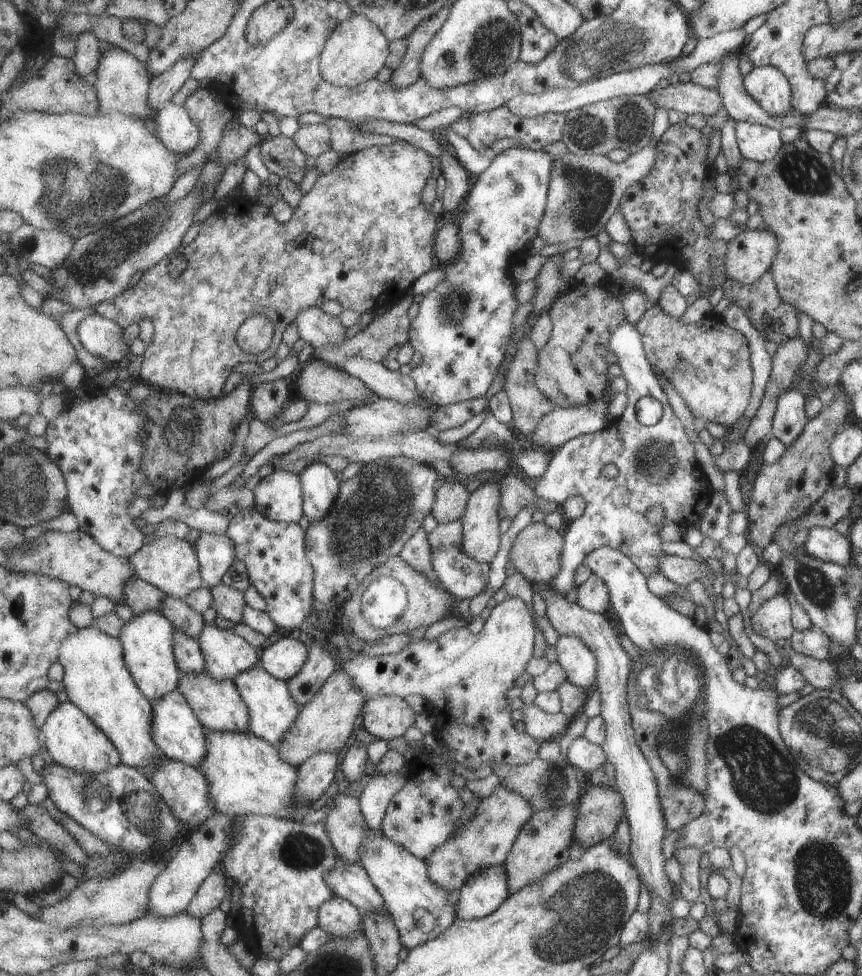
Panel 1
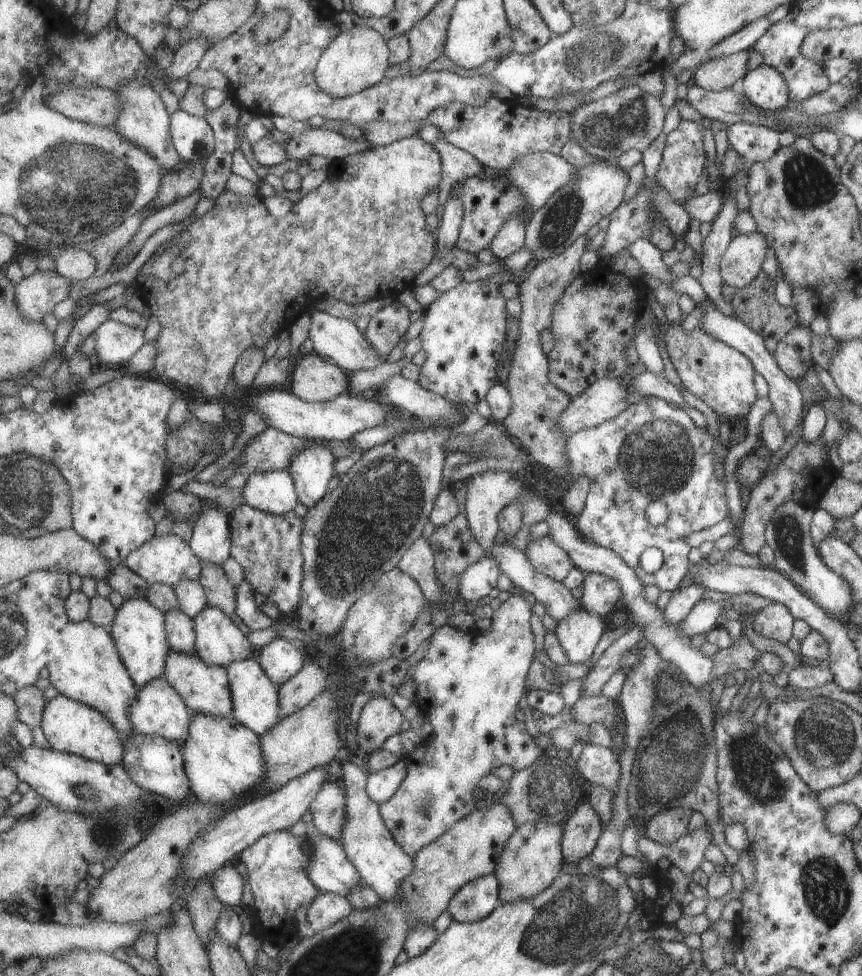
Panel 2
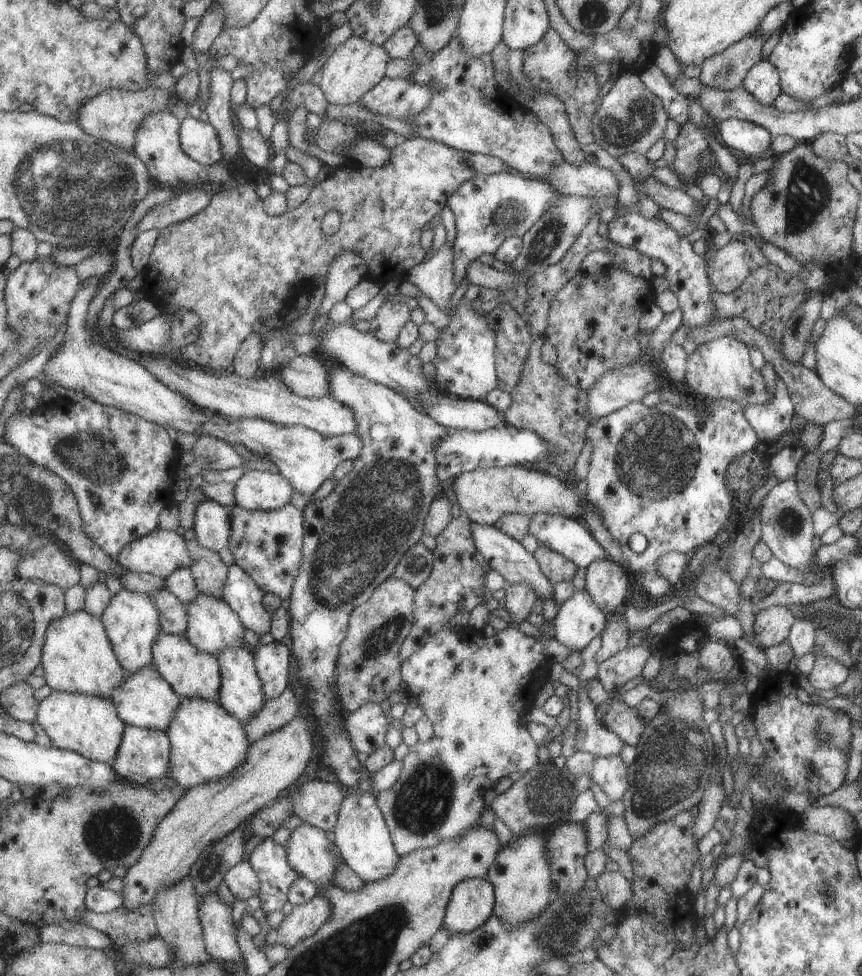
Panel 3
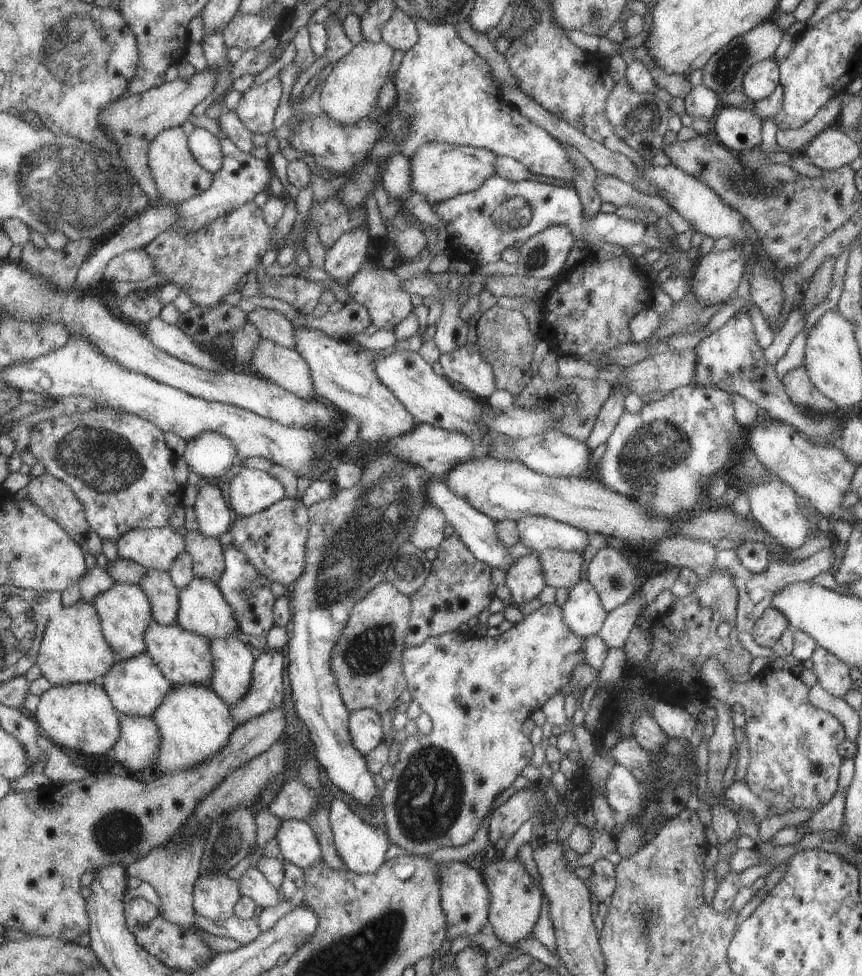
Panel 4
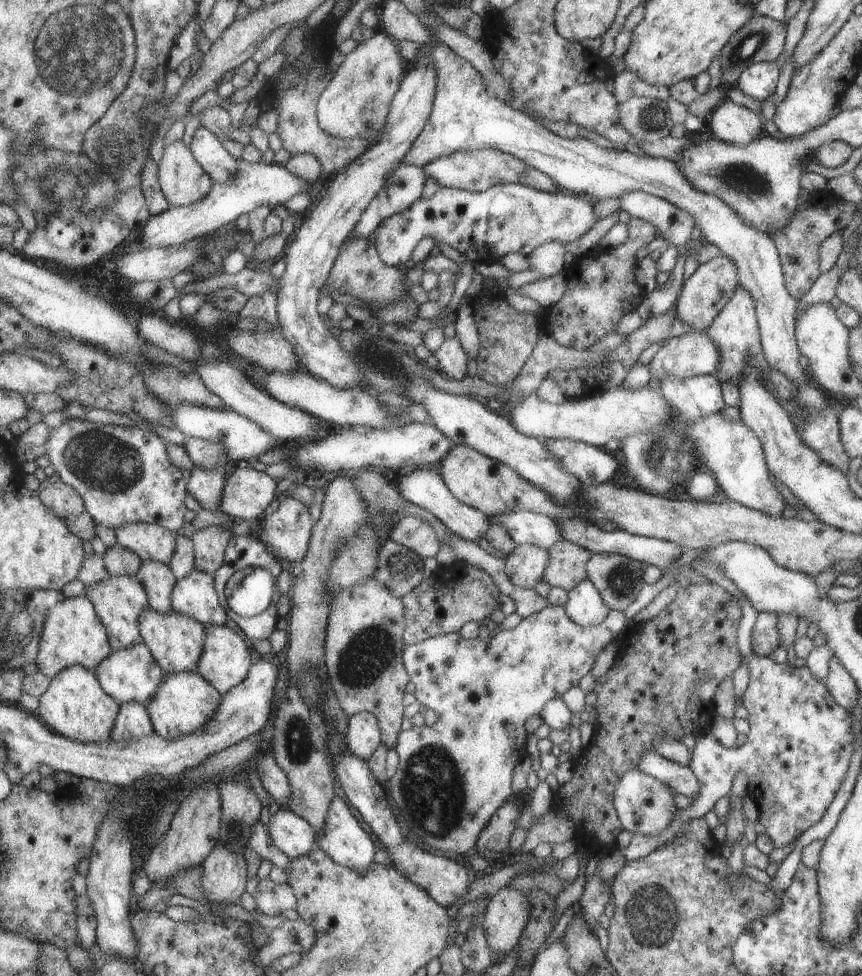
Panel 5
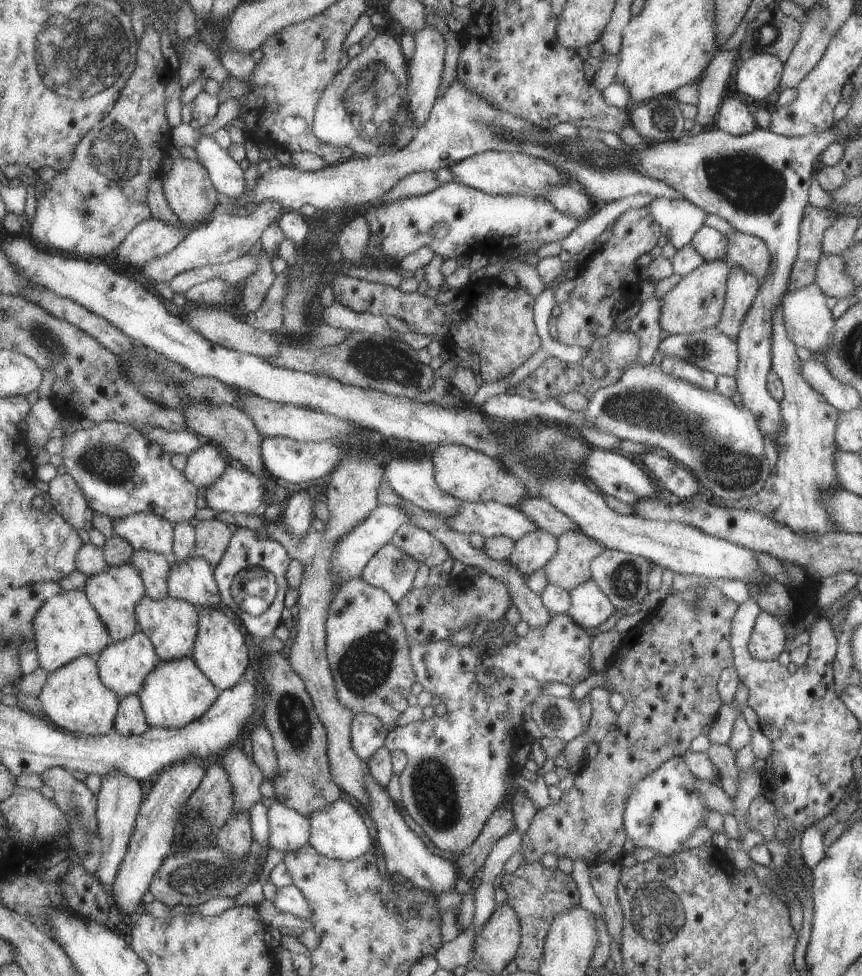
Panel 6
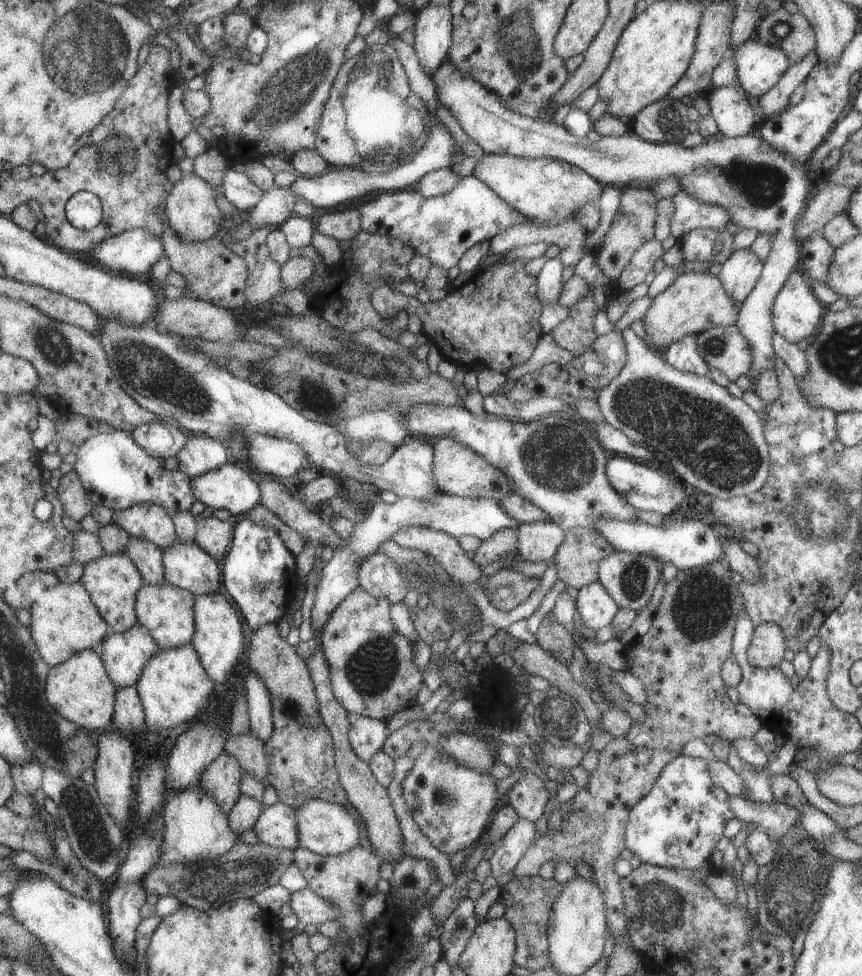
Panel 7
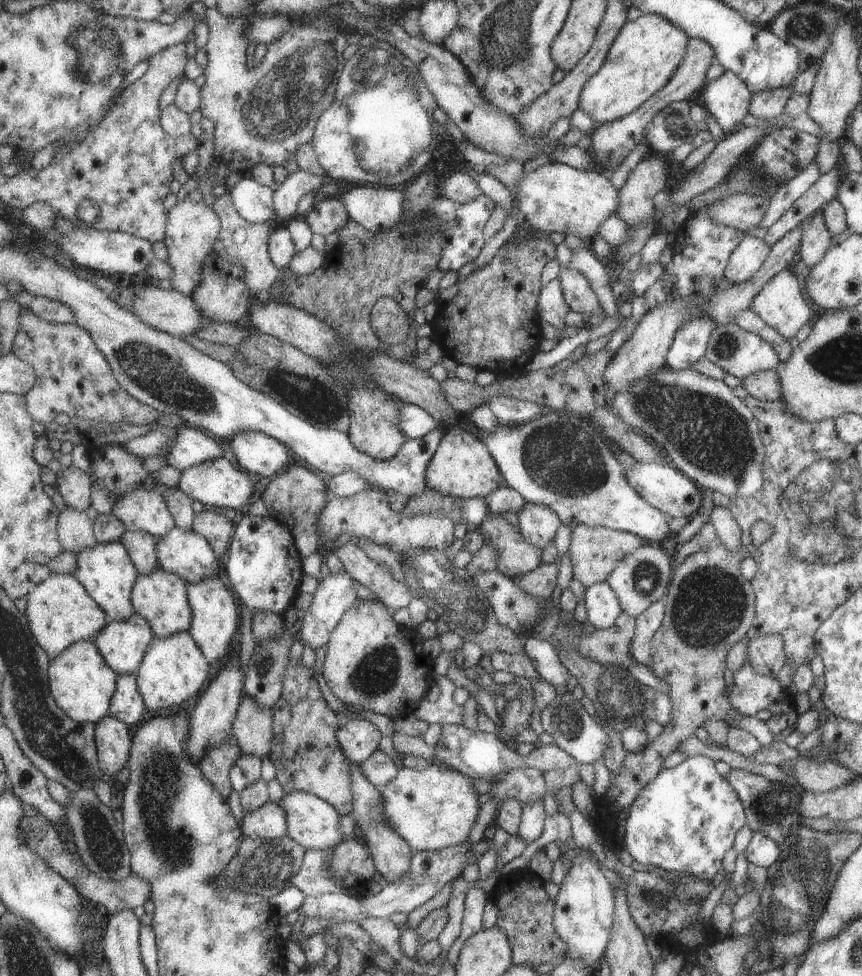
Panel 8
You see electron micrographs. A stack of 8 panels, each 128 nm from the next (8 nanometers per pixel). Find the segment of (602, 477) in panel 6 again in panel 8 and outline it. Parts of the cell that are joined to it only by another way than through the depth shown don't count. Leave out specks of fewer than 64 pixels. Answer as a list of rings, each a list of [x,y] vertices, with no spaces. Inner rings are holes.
[[[636,461],[631,467],[624,467],[625,479],[640,493],[653,507],[660,509],[669,518],[686,516],[692,517],[702,506],[700,492],[696,483],[686,476],[680,469],[674,470],[669,465],[656,463],[641,463]]]

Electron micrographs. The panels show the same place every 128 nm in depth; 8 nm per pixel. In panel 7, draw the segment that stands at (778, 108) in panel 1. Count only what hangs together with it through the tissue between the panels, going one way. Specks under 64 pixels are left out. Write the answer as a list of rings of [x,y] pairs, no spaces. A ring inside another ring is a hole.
[[[755,35],[728,50],[743,89],[754,97],[771,90],[791,67],[789,56],[776,45],[763,43]]]

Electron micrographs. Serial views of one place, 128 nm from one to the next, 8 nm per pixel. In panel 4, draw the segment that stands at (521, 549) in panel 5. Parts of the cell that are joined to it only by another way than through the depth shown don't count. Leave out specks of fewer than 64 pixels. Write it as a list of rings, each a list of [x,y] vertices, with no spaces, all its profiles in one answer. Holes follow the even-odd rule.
[[[534,551],[516,559],[503,575],[504,584],[512,595],[511,602],[517,607],[538,597],[538,592],[546,585],[539,553]]]

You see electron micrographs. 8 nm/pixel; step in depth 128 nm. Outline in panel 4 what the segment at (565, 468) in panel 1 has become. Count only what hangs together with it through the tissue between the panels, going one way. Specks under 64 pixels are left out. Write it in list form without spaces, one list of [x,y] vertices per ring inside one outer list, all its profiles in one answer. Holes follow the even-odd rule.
[[[692,382],[676,387],[662,400],[650,401],[635,414],[624,411],[614,432],[608,437],[604,456],[593,469],[592,476],[613,491],[636,499],[651,515],[671,519],[678,513],[691,513],[702,496],[707,480],[720,474],[734,450],[748,445],[748,428],[735,419],[734,397],[724,389]]]

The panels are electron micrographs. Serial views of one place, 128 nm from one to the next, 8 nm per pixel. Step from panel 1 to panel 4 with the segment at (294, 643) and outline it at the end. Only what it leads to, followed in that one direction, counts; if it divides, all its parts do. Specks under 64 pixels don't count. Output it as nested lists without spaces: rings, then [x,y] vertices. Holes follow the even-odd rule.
[[[276,649],[260,651],[252,671],[251,688],[236,704],[230,706],[235,726],[282,705],[284,694],[284,656]]]

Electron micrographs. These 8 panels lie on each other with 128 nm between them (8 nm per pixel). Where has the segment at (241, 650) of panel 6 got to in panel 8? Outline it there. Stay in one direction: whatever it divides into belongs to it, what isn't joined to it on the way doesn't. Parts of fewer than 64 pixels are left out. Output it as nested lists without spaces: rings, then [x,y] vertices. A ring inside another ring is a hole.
[[[214,575],[190,584],[187,587],[187,595],[191,611],[194,613],[189,628],[191,635],[195,637],[197,644],[209,661],[224,662],[220,661],[220,658],[226,658],[230,654],[230,644],[238,630],[238,612],[236,612],[236,602],[234,602],[232,592],[226,588],[226,584],[222,582],[219,575]]]

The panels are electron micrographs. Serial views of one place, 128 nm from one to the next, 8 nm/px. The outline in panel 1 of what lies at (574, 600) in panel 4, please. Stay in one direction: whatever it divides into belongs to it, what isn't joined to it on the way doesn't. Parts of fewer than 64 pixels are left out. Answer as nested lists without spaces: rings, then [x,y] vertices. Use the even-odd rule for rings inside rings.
[[[560,635],[555,644],[558,664],[567,672],[569,682],[591,692],[596,684],[598,662],[583,640]]]

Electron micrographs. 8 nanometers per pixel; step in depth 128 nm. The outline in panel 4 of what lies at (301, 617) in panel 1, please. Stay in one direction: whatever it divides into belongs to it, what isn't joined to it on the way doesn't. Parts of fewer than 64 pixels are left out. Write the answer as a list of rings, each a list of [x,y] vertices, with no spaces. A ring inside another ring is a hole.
[[[284,497],[262,512],[247,517],[235,516],[230,528],[231,544],[244,552],[259,576],[267,576],[271,582],[278,581],[290,588],[307,567],[310,530],[310,513],[302,500]]]

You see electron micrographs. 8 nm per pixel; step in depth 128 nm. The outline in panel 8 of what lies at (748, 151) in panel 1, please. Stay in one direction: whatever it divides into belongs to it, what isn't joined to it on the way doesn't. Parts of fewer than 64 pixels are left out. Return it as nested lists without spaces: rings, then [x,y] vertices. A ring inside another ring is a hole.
[[[725,70],[719,78],[706,83],[704,104],[707,113],[728,135],[749,113],[748,106],[751,106],[752,95],[740,76],[731,70]]]

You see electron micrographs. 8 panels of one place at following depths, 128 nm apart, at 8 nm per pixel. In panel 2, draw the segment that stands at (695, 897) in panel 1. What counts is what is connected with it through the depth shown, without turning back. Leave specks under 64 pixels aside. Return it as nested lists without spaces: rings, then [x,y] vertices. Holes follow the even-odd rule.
[[[706,824],[675,840],[671,845],[658,844],[644,835],[638,835],[636,838],[636,848],[642,856],[652,862],[667,857],[672,865],[692,878],[691,874],[705,860],[704,850],[712,842],[712,833]]]

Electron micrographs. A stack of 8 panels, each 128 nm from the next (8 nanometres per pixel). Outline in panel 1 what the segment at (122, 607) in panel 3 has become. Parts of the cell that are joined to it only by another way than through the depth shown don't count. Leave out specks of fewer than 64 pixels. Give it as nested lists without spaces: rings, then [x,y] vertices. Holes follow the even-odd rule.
[[[144,611],[128,621],[122,629],[128,666],[136,679],[136,684],[152,701],[177,688],[179,667],[174,651],[175,625],[162,612]]]

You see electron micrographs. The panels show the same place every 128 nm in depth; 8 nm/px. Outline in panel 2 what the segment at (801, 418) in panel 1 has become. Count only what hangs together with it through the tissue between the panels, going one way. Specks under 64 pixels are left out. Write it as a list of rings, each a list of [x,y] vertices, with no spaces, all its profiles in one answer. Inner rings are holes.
[[[708,296],[700,302],[699,306],[702,307],[704,312],[702,312],[700,323],[697,326],[716,339],[731,345],[732,348],[738,349],[752,360],[755,364],[756,372],[762,374],[769,386],[769,398],[773,404],[772,411],[778,415],[785,433],[790,434],[798,426],[800,418],[802,418],[802,406],[804,406],[802,403],[802,391],[798,383],[780,370],[774,354],[766,349],[763,336],[746,326],[741,319],[724,315]]]

